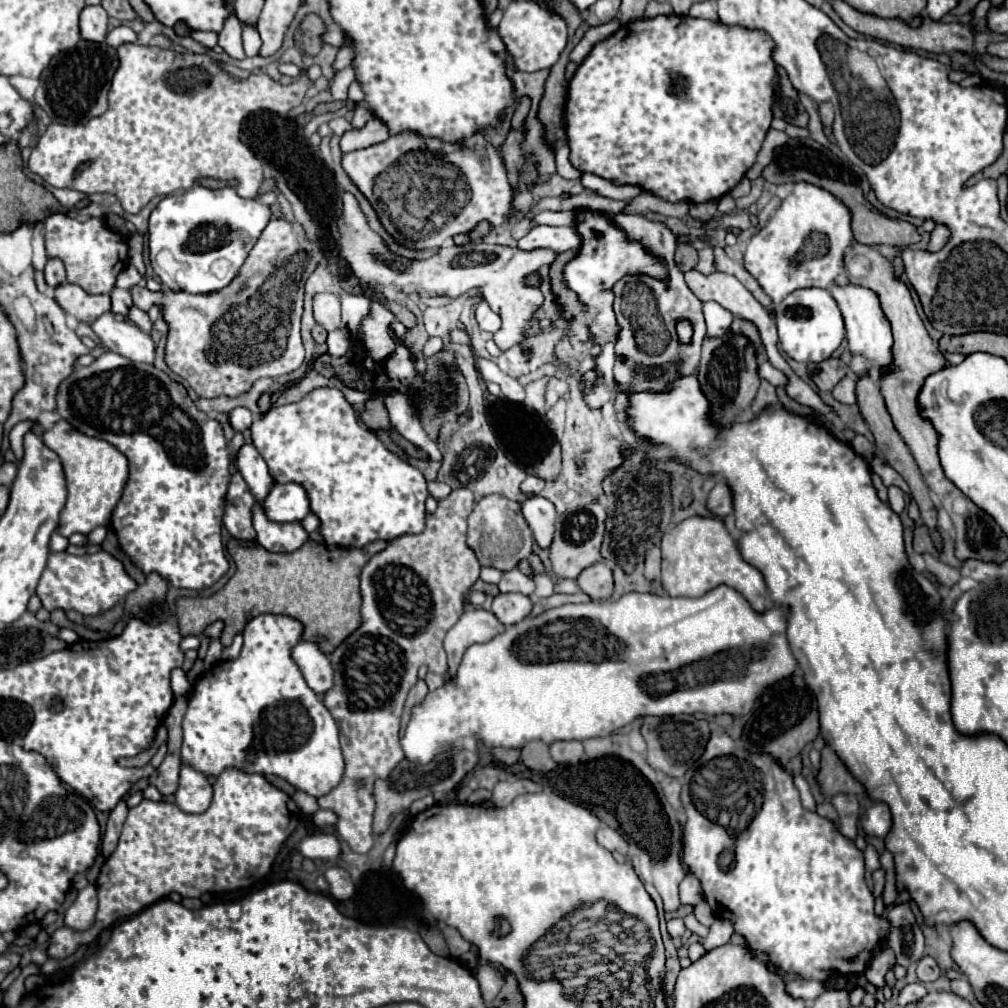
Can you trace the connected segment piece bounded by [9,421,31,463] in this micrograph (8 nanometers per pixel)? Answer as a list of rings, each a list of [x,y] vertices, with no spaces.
[[[21,421],[21,423],[17,423],[17,425],[11,429],[11,433],[9,433],[11,449],[13,449],[15,457],[17,457],[17,463],[21,463],[21,459],[23,459],[23,435],[25,435],[27,431],[31,431],[31,423],[29,423],[29,421]]]

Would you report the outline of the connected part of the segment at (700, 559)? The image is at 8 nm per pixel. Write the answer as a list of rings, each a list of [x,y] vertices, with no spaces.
[[[689,517],[681,521],[663,535],[661,551],[663,551],[661,585],[671,597],[679,595],[701,597],[719,585],[729,585],[735,591],[739,591],[757,613],[763,613],[767,609],[767,585],[761,571],[757,571],[757,567],[741,559],[737,543],[733,541],[733,537],[727,533],[725,525],[719,519]]]

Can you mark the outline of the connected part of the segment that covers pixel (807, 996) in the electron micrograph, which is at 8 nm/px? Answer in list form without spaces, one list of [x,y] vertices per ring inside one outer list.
[[[791,979],[791,981],[785,981],[785,991],[795,999],[803,999],[811,1003],[813,999],[817,999],[817,995],[821,995],[821,991],[825,991],[825,987],[817,981]]]

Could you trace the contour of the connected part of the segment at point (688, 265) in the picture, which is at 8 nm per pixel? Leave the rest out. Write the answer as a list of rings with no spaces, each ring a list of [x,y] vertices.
[[[679,245],[675,251],[675,263],[681,271],[691,271],[697,265],[697,253],[693,253],[691,245]]]

